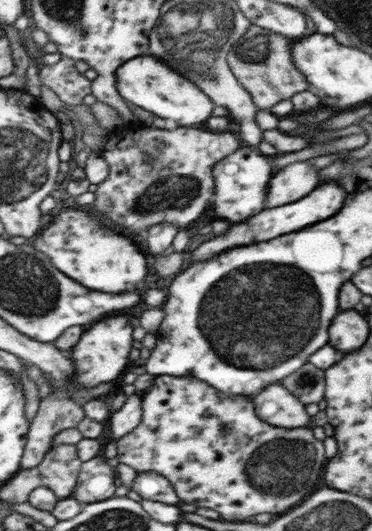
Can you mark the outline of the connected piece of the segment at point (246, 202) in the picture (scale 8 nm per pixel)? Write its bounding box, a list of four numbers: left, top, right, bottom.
[212,146,272,222]

